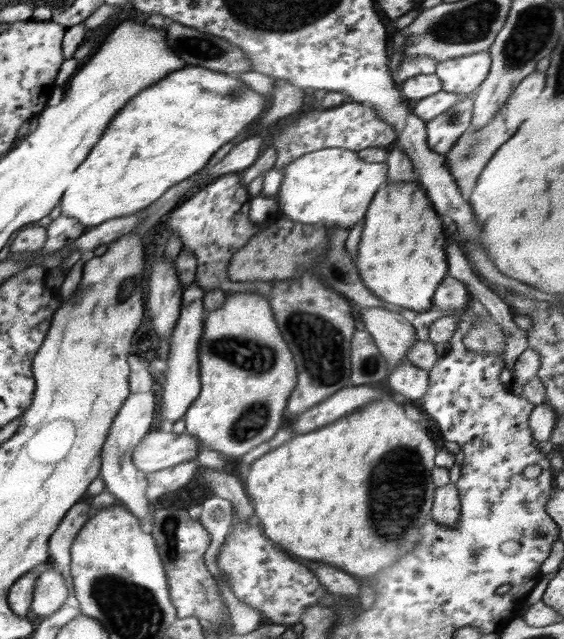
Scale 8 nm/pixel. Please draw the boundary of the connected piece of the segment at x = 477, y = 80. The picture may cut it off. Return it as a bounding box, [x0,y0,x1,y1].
[436,51,491,95]

